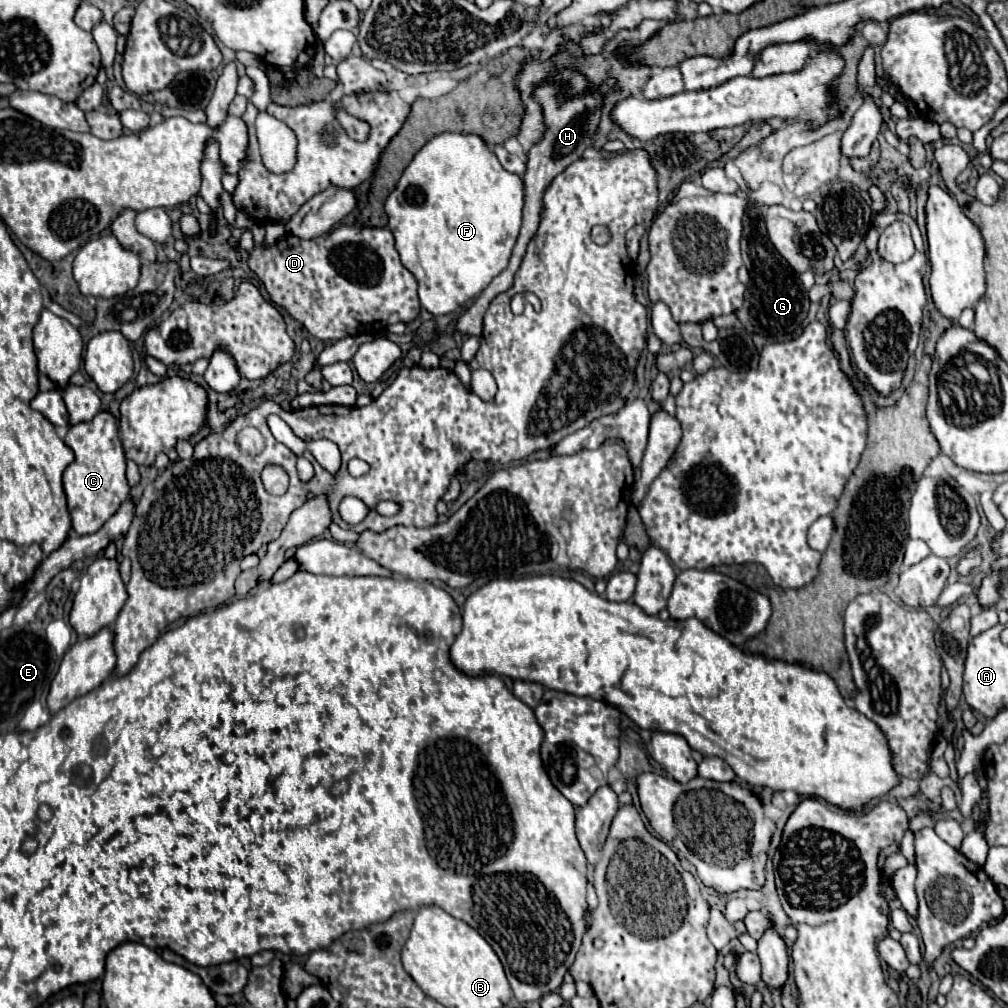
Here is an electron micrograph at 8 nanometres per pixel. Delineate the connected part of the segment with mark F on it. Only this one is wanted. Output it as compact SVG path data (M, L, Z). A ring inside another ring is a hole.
M441 133L433 137L403 171L395 191L385 201L389 229L397 237L401 263L419 281L419 299L423 309L433 315L451 313L471 297L477 297L495 275L499 275L511 257L521 227L523 179L501 167L499 159L479 139L479 135Z

